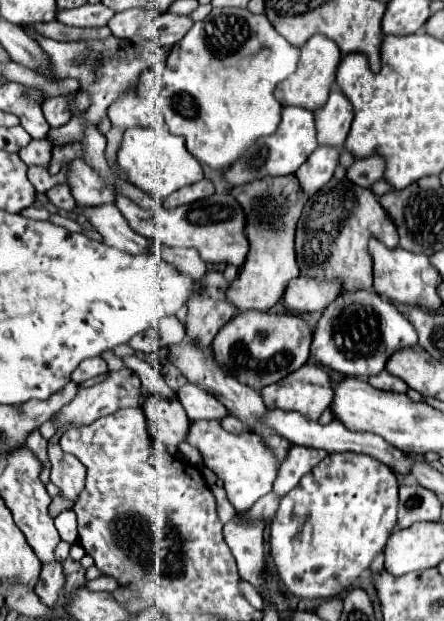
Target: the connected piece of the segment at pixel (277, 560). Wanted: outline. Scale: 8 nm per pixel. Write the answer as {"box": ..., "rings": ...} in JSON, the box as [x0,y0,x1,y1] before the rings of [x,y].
{"box":[271,453,397,601],"rings":[[[331,453],[325,457],[281,499],[279,511],[271,519],[271,559],[285,591],[307,601],[327,601],[347,593],[371,567],[373,559],[385,551],[391,533],[397,529],[397,507],[397,479],[387,465],[359,453]]]}

